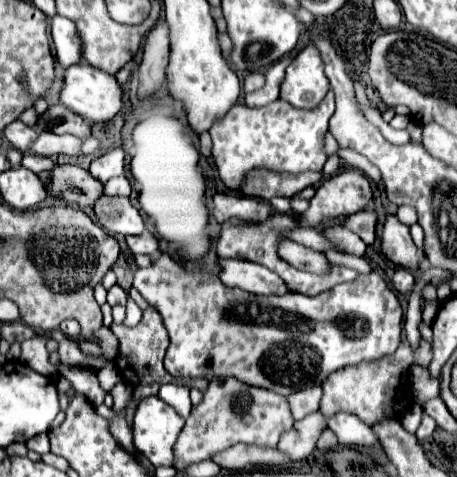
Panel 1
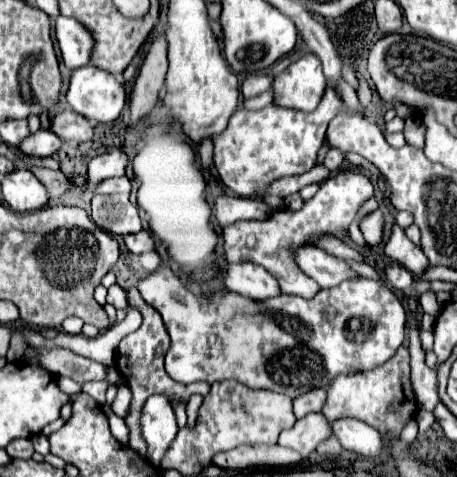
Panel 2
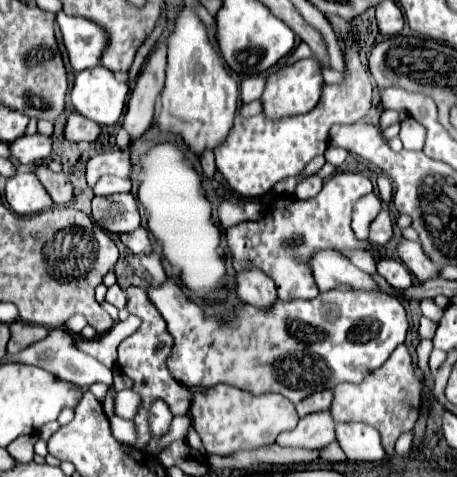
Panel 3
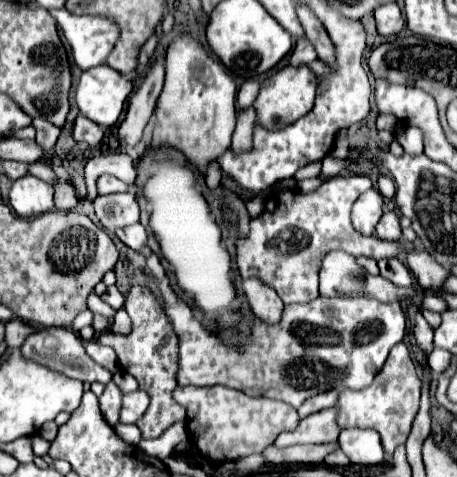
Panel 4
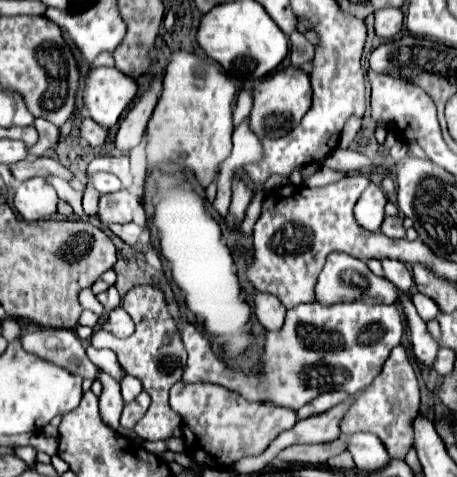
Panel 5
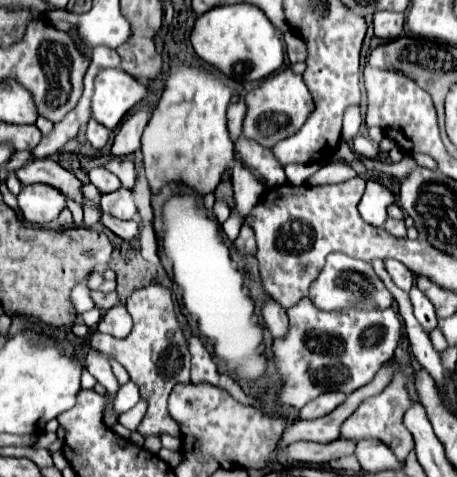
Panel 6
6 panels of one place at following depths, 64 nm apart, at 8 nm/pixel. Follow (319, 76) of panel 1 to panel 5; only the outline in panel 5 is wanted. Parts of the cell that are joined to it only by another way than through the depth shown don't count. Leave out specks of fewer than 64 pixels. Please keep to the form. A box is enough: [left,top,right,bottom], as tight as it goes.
[250,66,312,136]

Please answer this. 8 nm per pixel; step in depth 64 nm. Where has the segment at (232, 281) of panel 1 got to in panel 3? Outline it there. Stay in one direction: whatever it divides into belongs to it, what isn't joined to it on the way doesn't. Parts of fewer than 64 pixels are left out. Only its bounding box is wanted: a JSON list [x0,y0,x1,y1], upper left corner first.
[236,268,276,308]

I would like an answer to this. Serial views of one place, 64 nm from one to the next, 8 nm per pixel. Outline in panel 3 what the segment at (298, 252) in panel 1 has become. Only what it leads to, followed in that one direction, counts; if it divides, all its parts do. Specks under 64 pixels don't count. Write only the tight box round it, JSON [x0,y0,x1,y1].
[310,250,376,292]

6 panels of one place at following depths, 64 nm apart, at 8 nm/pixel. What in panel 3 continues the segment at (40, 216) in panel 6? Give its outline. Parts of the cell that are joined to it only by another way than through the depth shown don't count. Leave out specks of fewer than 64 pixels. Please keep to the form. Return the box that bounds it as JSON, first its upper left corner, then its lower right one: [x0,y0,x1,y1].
[6,172,52,214]

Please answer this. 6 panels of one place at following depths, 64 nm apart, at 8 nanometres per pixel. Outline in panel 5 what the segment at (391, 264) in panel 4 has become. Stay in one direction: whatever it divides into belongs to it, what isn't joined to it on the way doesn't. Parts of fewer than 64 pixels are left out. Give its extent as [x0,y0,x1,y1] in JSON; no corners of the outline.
[382,258,412,292]

